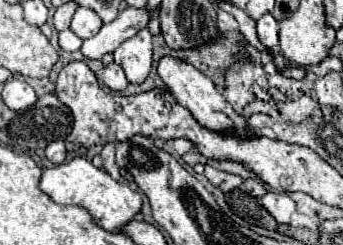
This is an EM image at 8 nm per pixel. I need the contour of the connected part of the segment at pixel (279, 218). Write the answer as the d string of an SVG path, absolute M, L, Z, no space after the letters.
M267 191L261 199L261 205L273 215L277 223L289 223L291 213L295 211L295 201L287 193L279 191Z

